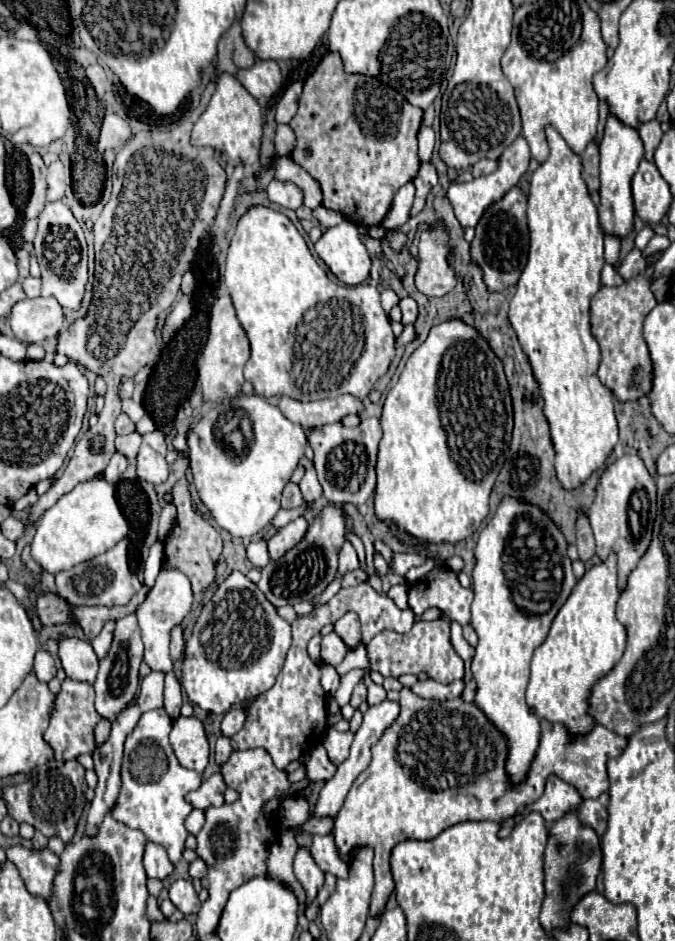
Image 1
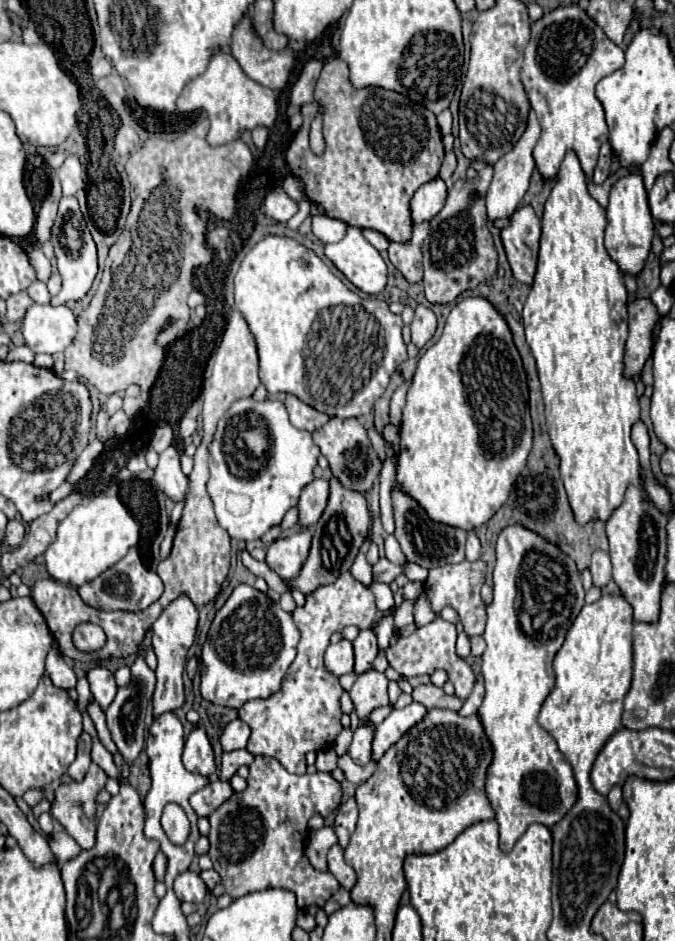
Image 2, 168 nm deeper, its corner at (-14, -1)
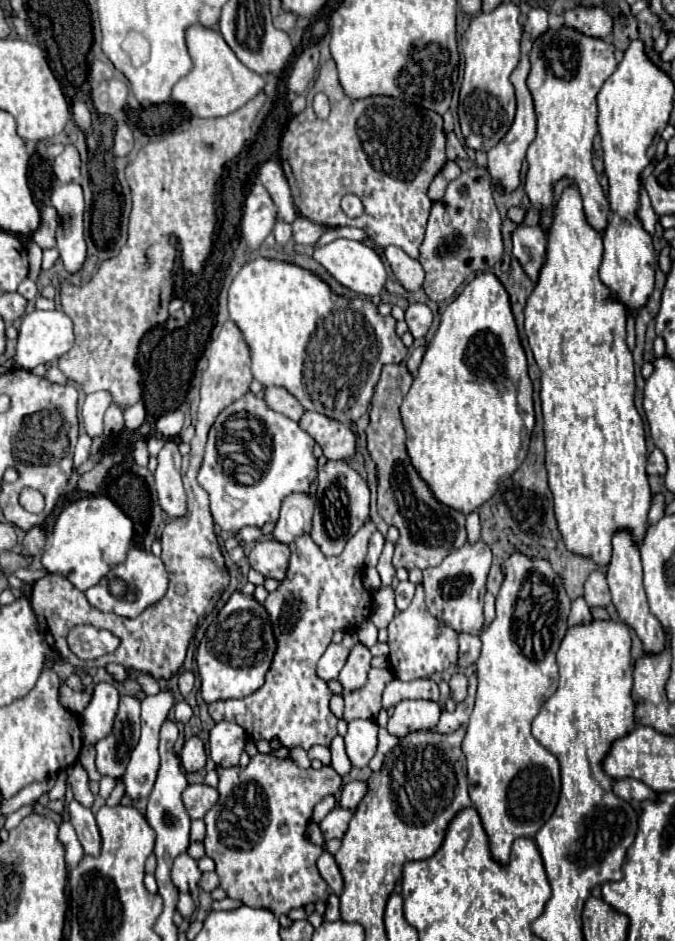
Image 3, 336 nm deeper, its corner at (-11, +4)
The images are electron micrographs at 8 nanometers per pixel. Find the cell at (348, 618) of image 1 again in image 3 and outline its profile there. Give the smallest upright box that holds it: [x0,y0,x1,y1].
[339,643,371,695]

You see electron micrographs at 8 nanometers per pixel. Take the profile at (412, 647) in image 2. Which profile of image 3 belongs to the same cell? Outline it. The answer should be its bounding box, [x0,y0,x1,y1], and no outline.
[449,673,467,703]

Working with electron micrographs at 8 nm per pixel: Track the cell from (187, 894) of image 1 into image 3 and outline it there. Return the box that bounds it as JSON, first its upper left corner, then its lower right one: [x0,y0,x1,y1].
[171,853,201,893]

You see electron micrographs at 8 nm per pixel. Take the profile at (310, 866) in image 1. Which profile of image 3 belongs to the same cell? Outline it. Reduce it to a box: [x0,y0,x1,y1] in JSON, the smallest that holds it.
[321,809,353,841]

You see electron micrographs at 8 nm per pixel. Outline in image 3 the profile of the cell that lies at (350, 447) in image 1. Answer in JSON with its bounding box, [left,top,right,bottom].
[299,411,357,461]

